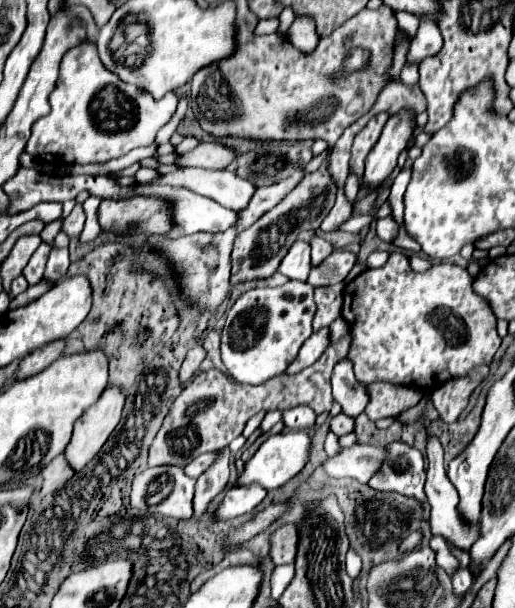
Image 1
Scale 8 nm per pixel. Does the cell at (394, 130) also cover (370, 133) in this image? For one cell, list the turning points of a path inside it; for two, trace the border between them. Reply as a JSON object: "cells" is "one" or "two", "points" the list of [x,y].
{"cells":"two","points":[[366,188],[363,181],[365,161],[372,148],[376,145],[376,142],[380,139],[389,115]]}

